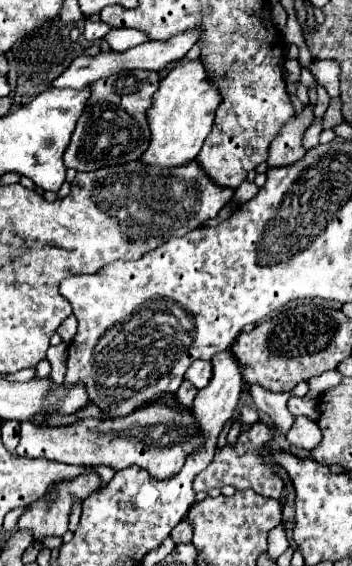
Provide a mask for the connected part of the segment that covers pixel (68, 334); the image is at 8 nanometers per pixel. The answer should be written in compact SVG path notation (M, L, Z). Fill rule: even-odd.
M72 314L64 322L59 326L57 332L62 338L62 342L66 344L70 344L72 340L74 339L74 336L77 331L77 319ZM60 328L62 333L60 333Z

